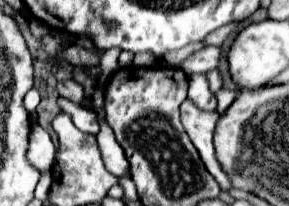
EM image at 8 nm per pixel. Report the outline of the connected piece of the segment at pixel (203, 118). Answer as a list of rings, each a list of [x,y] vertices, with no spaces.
[[[185,100],[181,104],[181,122],[185,126],[185,132],[189,134],[191,142],[199,150],[199,156],[207,166],[207,170],[211,172],[211,176],[219,182],[221,190],[229,190],[231,182],[227,180],[227,174],[221,170],[213,148],[213,132],[215,132],[217,120],[219,120],[217,112],[203,112],[195,108],[191,100]]]

